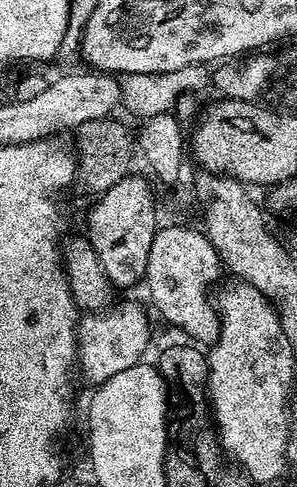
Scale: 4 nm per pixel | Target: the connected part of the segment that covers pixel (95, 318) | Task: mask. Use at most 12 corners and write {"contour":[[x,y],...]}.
{"contour":[[138,304],[78,322],[90,386],[143,363],[150,320]]}

